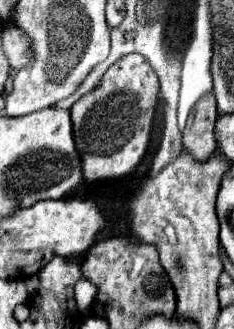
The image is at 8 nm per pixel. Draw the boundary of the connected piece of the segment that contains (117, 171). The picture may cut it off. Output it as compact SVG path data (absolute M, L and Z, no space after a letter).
M129 54L113 64L101 78L101 88L83 96L71 108L73 134L83 158L87 182L121 178L135 170L147 152L155 108L159 102L159 78L141 54Z

